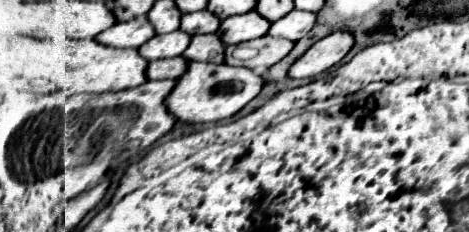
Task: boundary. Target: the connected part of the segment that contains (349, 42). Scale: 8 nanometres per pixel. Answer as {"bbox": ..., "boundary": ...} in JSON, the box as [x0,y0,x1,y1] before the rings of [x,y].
{"bbox":[287,31,353,79],"boundary":[[[345,31],[331,33],[313,43],[287,71],[289,79],[313,79],[337,65],[353,47],[353,35]]]}

